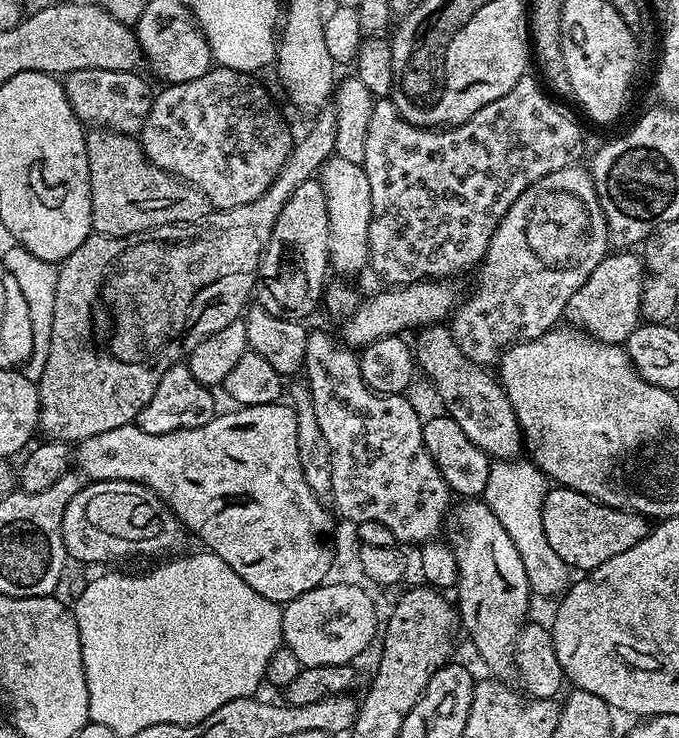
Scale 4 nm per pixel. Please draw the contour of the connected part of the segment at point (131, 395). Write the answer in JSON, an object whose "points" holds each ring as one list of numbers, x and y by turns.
{"points":[[324,110,315,117,316,120,308,128,304,137,297,139,292,152,286,158,282,170,278,170,276,181,268,187,262,198,254,198,254,202,246,202,246,206,234,206,209,211,203,220,194,224,167,224,165,228,152,228,149,232,136,232,132,236,102,236,93,234,74,250,59,265,58,290,54,294,54,330,50,330,50,355,46,358,46,370,42,370,39,382,40,389,40,424,39,431,45,432,48,440,63,440,69,446,79,445,86,438,94,438,94,434,106,434,106,430,118,430,118,426,126,426,135,421,136,415,147,406,150,398,154,398,154,390,158,390,158,382,162,382,162,374,172,364,179,364,210,334,222,330,222,326,230,326,230,322,241,319,242,313,249,307,256,287,256,271,260,265,260,256,264,252,266,242,270,238,270,230,274,228,282,206,302,186,302,182,313,179,334,153,336,137,336,113]]}

